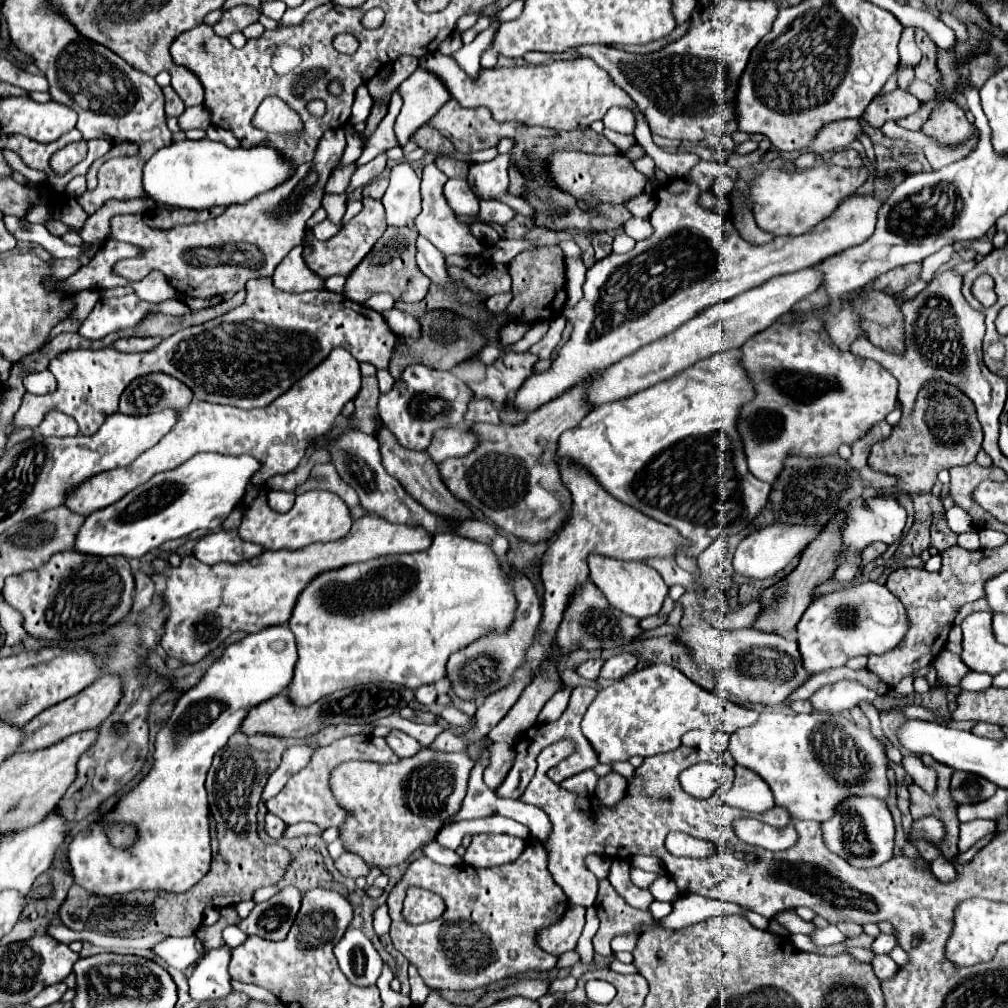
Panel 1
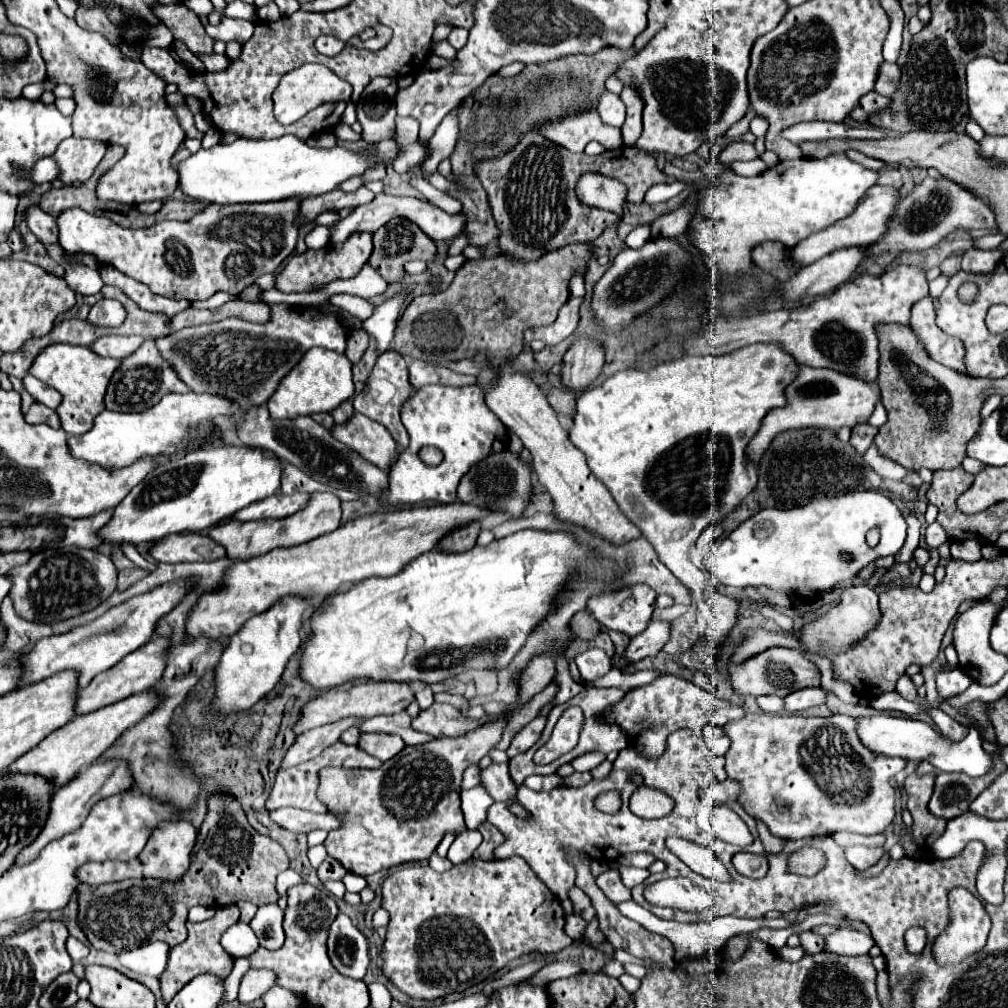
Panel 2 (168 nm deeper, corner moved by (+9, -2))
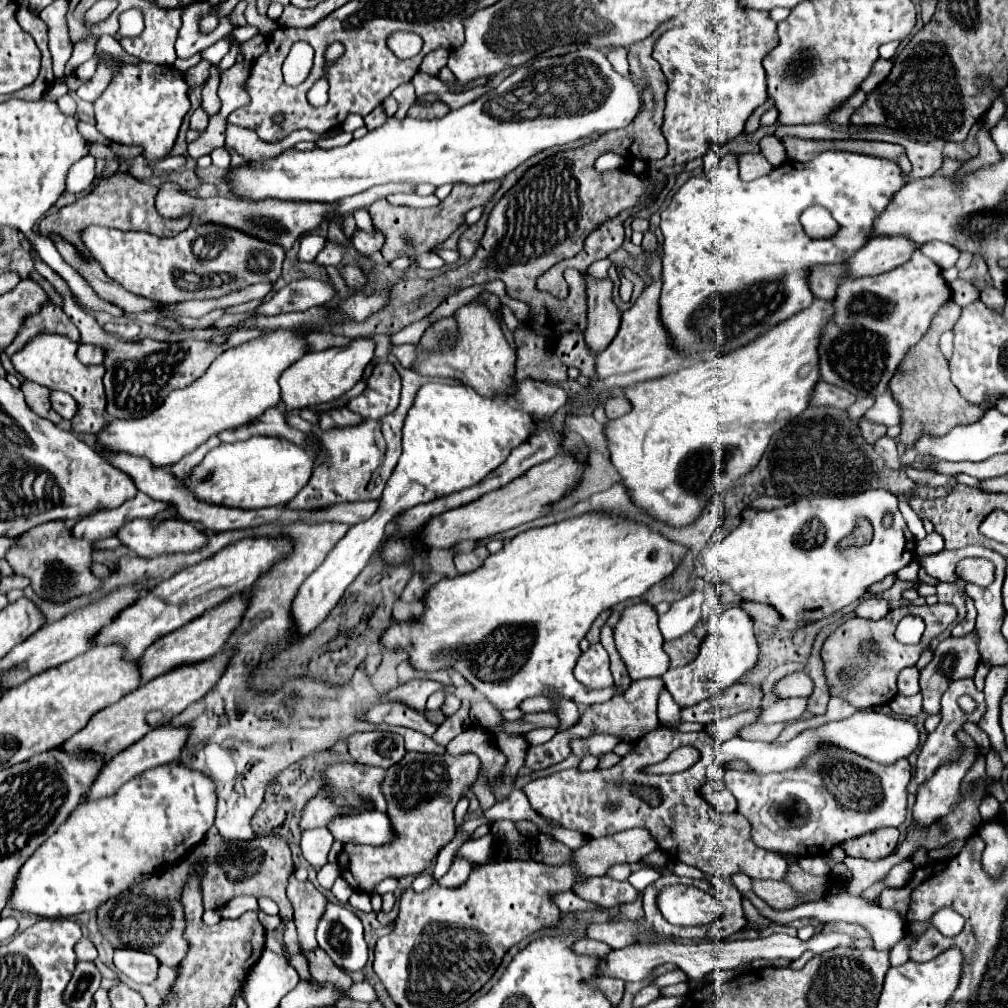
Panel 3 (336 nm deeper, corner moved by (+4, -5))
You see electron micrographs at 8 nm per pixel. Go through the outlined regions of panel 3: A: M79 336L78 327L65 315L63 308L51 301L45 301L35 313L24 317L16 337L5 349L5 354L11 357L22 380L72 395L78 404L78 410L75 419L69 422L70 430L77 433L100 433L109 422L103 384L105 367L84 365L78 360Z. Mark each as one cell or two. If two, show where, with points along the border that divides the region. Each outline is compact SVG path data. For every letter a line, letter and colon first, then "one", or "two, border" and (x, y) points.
A: two, border (77, 342), (62, 333), (43, 331), (30, 338), (10, 356)

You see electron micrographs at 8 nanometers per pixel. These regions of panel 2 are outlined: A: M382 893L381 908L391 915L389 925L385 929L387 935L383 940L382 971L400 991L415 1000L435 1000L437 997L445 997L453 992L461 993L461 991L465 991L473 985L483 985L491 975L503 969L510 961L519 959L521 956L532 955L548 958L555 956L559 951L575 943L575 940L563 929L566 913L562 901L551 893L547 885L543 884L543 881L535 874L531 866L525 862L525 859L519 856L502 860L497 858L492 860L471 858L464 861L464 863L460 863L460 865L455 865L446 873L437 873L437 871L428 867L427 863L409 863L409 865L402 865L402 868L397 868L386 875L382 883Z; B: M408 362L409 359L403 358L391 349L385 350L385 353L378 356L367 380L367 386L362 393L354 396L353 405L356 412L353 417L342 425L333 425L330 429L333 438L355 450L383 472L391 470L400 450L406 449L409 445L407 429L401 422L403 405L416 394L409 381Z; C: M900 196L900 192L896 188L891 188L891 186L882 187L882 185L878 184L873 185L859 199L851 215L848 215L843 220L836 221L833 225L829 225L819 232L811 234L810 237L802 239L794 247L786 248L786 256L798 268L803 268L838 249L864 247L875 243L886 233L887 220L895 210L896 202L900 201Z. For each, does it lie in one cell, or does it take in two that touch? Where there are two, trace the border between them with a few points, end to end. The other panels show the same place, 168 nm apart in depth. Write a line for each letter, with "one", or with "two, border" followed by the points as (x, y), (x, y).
A: one
B: two, border (355, 412), (362, 413), (379, 422), (401, 448)
C: one

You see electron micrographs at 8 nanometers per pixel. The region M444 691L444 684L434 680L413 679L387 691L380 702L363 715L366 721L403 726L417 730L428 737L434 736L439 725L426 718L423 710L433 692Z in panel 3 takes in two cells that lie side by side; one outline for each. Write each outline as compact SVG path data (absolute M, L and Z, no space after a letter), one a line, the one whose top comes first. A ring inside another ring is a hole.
M413 679L400 682L393 690L387 691L382 700L404 702L404 704L413 705L414 709L423 711L428 698L433 692L438 691L444 691L444 684L428 679Z
M399 701L377 702L368 708L368 714L363 715L366 721L373 723L385 723L393 726L403 726L408 729L417 730L428 737L434 736L439 725L426 718L423 711L414 709L413 705L404 704Z

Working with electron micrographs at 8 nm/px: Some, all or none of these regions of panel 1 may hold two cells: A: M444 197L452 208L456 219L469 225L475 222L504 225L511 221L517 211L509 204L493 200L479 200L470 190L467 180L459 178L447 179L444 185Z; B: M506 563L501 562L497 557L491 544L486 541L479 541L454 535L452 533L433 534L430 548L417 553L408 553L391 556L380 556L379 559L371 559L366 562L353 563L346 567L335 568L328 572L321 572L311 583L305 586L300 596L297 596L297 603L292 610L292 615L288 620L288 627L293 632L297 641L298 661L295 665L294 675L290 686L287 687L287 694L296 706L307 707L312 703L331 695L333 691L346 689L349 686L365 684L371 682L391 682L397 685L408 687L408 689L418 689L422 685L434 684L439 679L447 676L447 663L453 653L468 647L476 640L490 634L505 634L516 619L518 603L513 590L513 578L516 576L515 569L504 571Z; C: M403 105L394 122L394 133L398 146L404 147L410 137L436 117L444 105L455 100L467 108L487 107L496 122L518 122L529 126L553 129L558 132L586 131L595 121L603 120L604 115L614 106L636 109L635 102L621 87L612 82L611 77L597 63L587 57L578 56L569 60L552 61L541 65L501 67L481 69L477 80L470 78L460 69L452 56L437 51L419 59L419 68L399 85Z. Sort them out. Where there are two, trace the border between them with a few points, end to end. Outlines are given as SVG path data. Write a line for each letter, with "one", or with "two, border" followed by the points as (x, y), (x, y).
A: two, border (480, 200), (475, 215), (456, 214)
B: one
C: two, border (419, 68), (423, 67), (434, 73), (446, 86), (453, 99)

